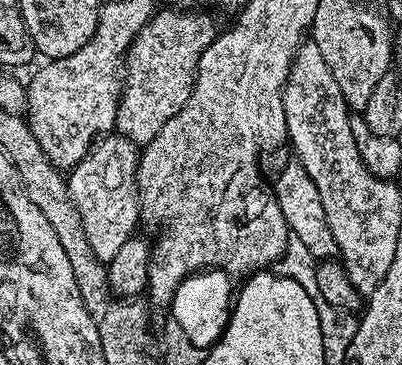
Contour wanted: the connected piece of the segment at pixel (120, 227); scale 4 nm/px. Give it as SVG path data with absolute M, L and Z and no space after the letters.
M106 134L75 168L69 169L70 197L80 214L88 246L97 260L109 262L116 258L124 242L135 235L134 227L139 227L136 175L139 155L139 145L133 144L127 136Z

